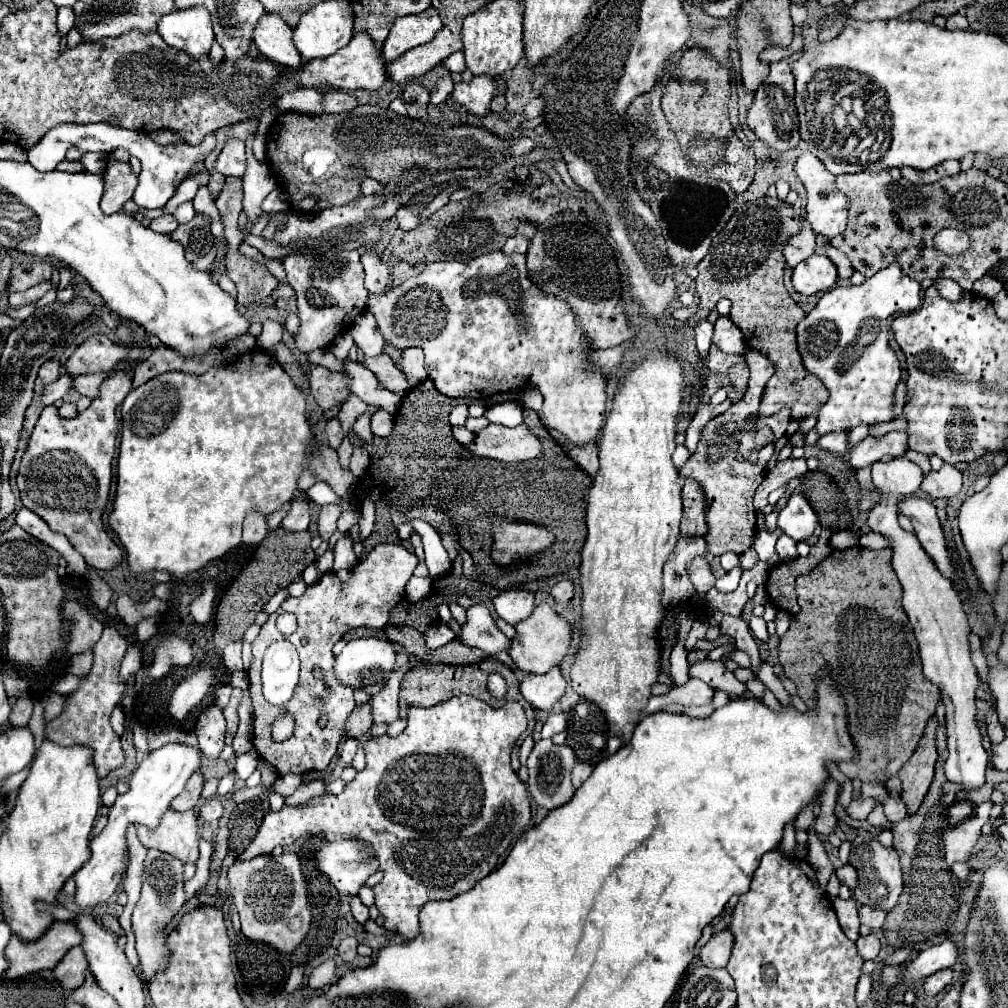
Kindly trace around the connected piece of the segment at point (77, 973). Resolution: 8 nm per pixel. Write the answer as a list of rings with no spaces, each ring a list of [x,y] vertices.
[[[76,946],[66,952],[66,956],[60,960],[60,964],[56,964],[52,972],[64,990],[74,990],[84,982],[86,970],[88,962],[84,958],[84,952],[80,946]]]

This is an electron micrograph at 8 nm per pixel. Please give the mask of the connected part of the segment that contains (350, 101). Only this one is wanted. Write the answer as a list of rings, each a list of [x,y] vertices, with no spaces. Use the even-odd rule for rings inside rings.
[[[324,92],[322,94],[322,114],[332,114],[332,112],[348,112],[356,108],[356,98],[344,92]]]

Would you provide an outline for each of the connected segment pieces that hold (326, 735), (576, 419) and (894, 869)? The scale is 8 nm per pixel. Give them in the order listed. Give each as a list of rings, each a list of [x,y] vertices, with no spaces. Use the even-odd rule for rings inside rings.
[[[382,544],[376,546],[366,560],[358,562],[350,570],[348,582],[340,582],[334,572],[326,572],[320,582],[314,586],[306,586],[306,592],[298,598],[288,598],[282,602],[276,614],[270,614],[266,624],[262,626],[258,638],[252,644],[252,668],[250,676],[250,692],[254,700],[254,748],[258,754],[274,764],[280,776],[286,774],[304,774],[308,770],[324,770],[330,760],[336,756],[338,742],[344,734],[344,722],[348,714],[354,710],[354,694],[352,688],[342,686],[334,676],[334,654],[332,646],[340,640],[348,630],[358,627],[384,628],[389,620],[390,610],[404,598],[404,588],[412,578],[412,572],[418,564],[418,558],[408,552],[402,544]],[[280,612],[292,612],[298,618],[298,628],[290,634],[292,644],[300,652],[300,682],[296,686],[292,704],[286,708],[294,716],[294,734],[284,742],[272,740],[272,724],[282,714],[282,708],[274,708],[262,696],[260,682],[260,666],[266,648],[278,636],[276,632],[276,616]],[[322,696],[324,704],[312,706],[312,698]]]
[[[490,252],[470,262],[432,262],[422,274],[390,288],[386,294],[372,294],[366,308],[374,314],[380,332],[394,348],[418,346],[426,352],[426,372],[440,394],[450,398],[488,398],[508,390],[538,388],[544,396],[544,426],[564,434],[570,444],[588,446],[600,436],[608,380],[592,366],[592,346],[580,328],[580,320],[568,302],[542,292],[528,280],[526,256]]]
[[[858,830],[852,840],[850,864],[858,872],[858,888],[854,890],[854,898],[856,898],[858,906],[866,904],[866,906],[890,912],[896,906],[898,896],[902,894],[902,870],[900,870],[896,850],[884,848],[878,840],[872,840],[872,836],[868,836],[868,832]]]

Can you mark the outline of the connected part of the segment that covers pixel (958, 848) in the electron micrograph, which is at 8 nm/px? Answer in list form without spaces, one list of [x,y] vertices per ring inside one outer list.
[[[982,802],[974,806],[974,812],[970,818],[962,820],[958,826],[948,828],[944,832],[944,844],[946,844],[946,858],[948,862],[964,862],[972,854],[972,848],[976,840],[980,838],[980,830],[984,822],[988,820],[992,802]]]

